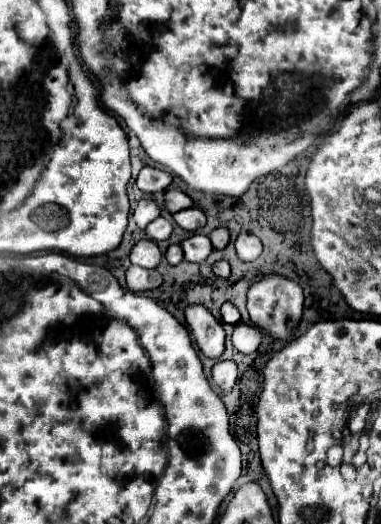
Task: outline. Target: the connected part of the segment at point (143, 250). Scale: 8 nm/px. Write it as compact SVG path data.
M150 239L138 241L130 253L132 265L140 265L144 269L154 269L160 263L160 259L162 259L162 253L160 253L158 245Z

